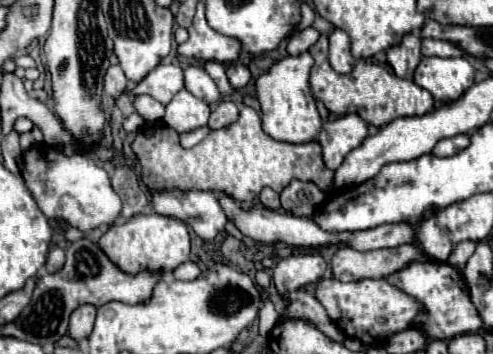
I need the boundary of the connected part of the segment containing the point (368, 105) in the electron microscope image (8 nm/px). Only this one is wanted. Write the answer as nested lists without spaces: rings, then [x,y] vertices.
[[[321,35],[319,41],[309,49],[315,59],[311,69],[311,91],[319,97],[331,115],[345,115],[345,113],[359,113],[363,119],[375,127],[383,127],[399,117],[413,117],[425,115],[433,109],[433,97],[423,87],[415,85],[413,81],[399,79],[387,63],[377,63],[373,59],[359,59],[357,69],[349,75],[339,75],[331,69],[327,59],[327,37]]]

